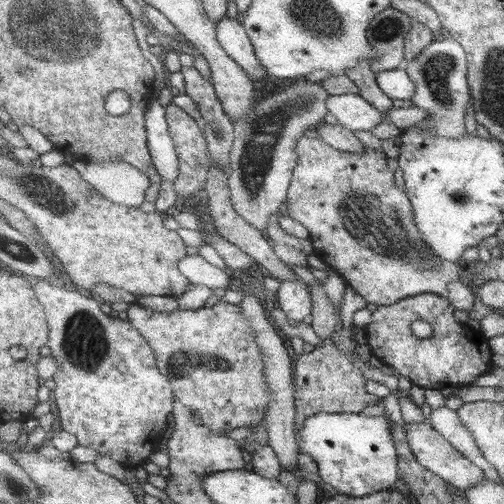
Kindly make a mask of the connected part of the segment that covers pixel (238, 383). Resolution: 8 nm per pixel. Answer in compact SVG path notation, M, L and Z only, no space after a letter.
M219 300L212 307L199 310L177 308L171 312L157 312L142 305L131 304L127 309L129 320L145 337L154 350L158 368L170 378L176 400L189 406L202 426L222 435L227 430L259 424L266 418L269 403L273 399L265 371L265 356L257 342L257 334L251 328L251 320L245 316L241 305Z

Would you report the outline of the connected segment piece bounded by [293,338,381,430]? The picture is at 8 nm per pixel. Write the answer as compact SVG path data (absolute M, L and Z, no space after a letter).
M331 338L304 358L296 360L295 383L295 407L297 407L296 424L299 430L303 428L305 420L319 412L329 413L359 413L367 406L377 404L381 398L367 391L367 378L361 368L349 361L336 348Z

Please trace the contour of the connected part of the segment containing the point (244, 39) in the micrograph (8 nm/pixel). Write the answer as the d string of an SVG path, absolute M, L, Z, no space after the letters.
M225 15L218 24L219 42L221 42L221 46L225 48L227 54L230 54L235 62L239 62L247 74L251 74L250 77L253 80L269 76L262 66L261 60L258 59L255 46L253 46L250 35L247 34L242 17L231 19Z

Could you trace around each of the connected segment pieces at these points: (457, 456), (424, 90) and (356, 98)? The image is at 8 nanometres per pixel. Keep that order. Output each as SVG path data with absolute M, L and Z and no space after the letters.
M407 422L405 427L407 427L409 445L411 445L411 450L415 453L417 461L431 472L435 472L441 478L449 480L451 484L455 484L457 488L465 492L467 488L477 486L477 484L481 484L485 480L485 471L475 465L474 462L471 462L471 459L467 459L457 447L454 447L438 430L435 430L430 422Z
M446 35L442 41L433 41L429 46L419 54L419 57L413 61L405 62L404 68L408 72L411 80L415 82L417 88L414 98L411 100L413 105L425 110L428 113L428 118L425 123L417 124L422 126L422 132L428 134L436 134L436 136L444 136L446 139L462 138L466 132L465 128L465 106L467 103L472 103L473 98L470 94L468 82L468 58L467 52L460 42L455 38Z
M332 95L327 107L337 122L352 132L371 131L384 120L382 112L360 95Z

